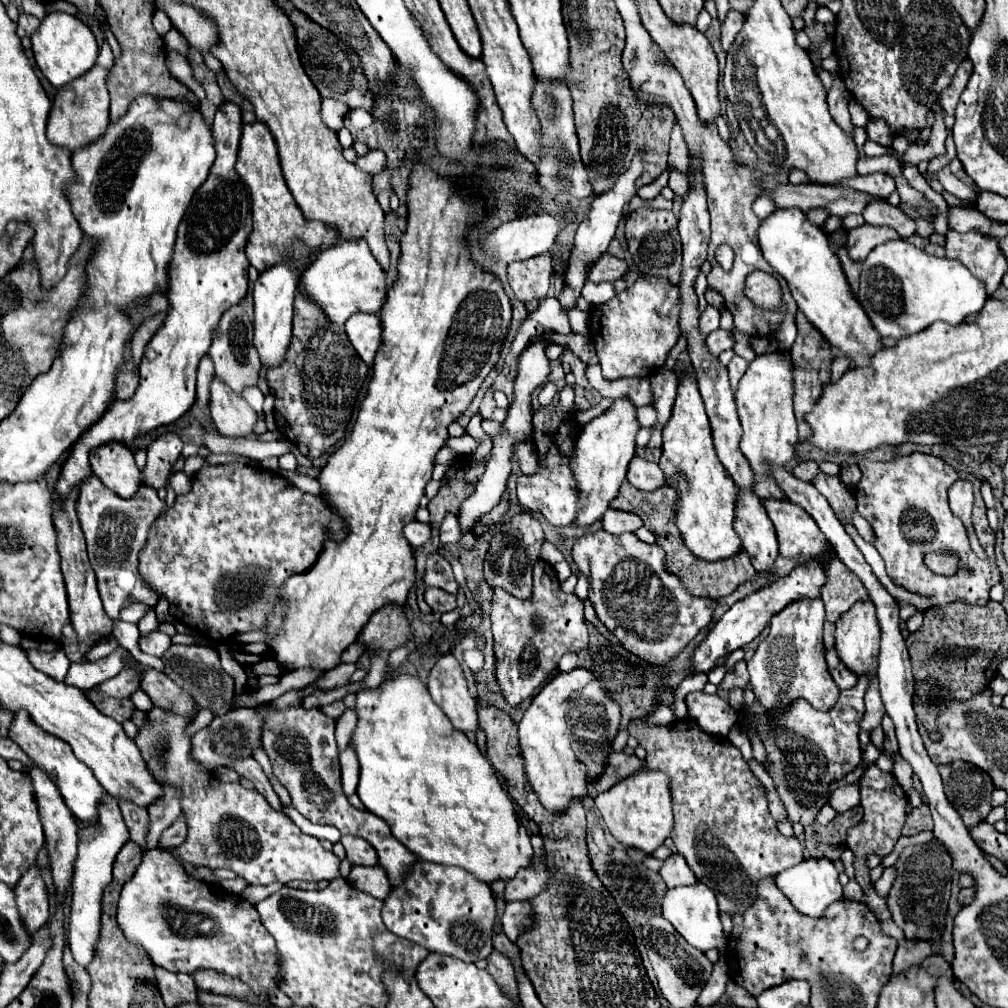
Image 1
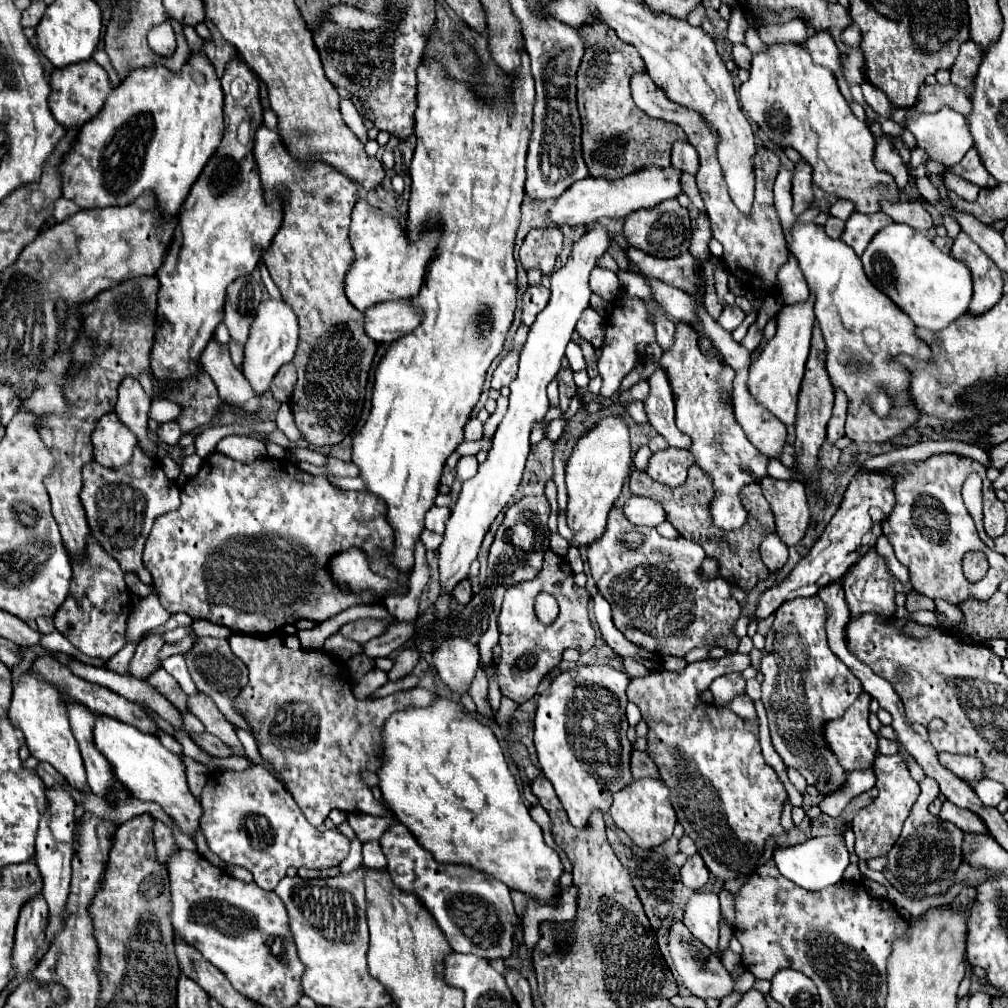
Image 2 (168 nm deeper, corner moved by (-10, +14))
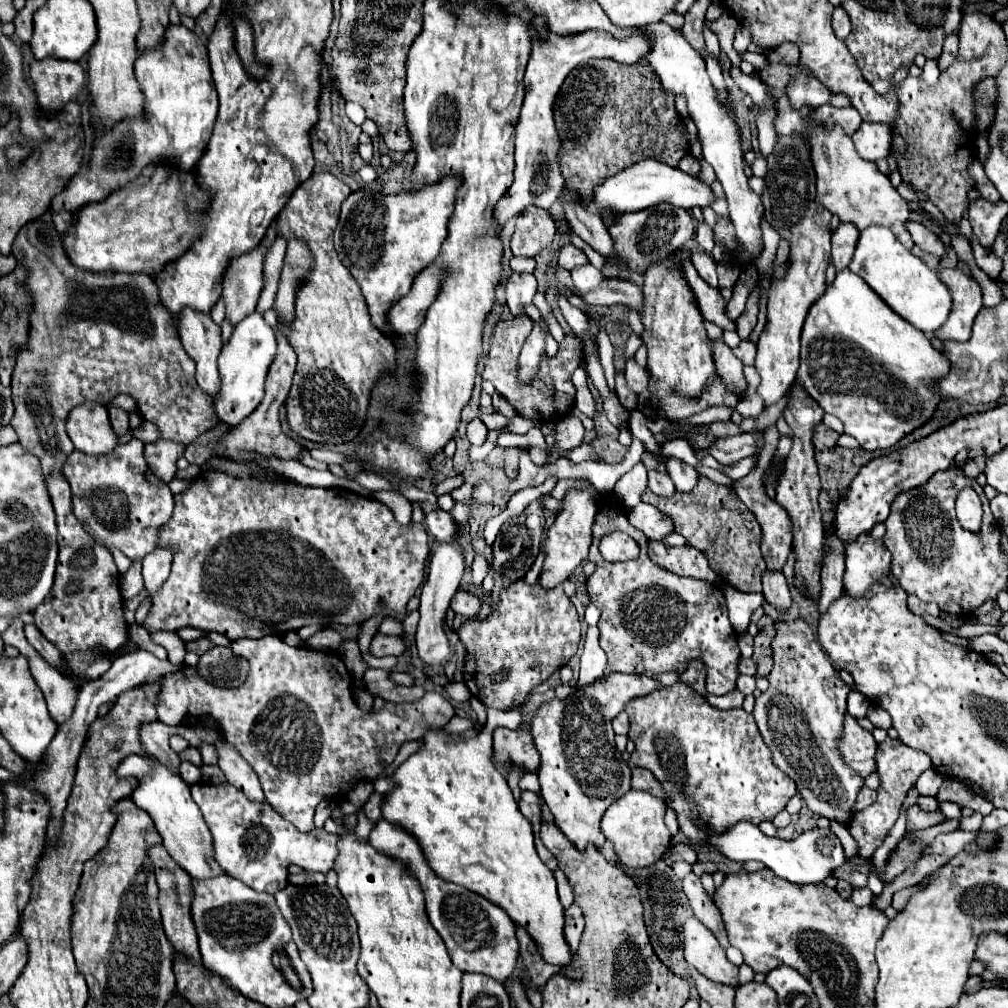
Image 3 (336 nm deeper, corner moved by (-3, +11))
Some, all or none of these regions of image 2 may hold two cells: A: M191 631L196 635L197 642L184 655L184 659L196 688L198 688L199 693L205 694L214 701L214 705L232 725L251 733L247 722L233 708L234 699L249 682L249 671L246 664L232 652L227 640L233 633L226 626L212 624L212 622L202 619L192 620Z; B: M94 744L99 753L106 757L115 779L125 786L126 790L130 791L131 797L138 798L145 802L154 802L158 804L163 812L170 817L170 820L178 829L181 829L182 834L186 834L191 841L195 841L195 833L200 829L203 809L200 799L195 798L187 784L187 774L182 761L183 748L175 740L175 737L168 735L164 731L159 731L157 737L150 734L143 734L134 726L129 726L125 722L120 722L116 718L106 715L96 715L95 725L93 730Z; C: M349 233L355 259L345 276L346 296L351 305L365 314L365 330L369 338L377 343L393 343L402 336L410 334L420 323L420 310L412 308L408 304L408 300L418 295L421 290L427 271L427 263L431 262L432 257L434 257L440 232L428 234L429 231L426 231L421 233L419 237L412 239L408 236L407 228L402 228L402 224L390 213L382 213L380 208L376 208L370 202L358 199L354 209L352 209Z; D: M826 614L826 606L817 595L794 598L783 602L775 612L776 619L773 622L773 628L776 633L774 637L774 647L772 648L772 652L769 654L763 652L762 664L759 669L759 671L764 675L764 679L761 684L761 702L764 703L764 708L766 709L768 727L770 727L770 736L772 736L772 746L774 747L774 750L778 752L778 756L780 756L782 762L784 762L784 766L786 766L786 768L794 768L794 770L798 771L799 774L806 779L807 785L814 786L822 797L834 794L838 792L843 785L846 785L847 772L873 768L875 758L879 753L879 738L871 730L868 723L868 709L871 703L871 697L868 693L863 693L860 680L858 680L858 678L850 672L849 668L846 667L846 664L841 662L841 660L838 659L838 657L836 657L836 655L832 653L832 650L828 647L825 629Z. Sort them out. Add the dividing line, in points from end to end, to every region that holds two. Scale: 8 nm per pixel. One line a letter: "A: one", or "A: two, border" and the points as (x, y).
A: two, border (197, 638), (215, 636), (226, 639)
B: two, border (157, 736), (157, 739), (163, 745), (173, 753), (181, 756)
C: two, border (407, 300), (402, 298), (385, 300), (371, 305), (363, 313)
D: two, border (862, 693), (839, 717), (830, 719), (822, 727), (826, 743), (847, 771)

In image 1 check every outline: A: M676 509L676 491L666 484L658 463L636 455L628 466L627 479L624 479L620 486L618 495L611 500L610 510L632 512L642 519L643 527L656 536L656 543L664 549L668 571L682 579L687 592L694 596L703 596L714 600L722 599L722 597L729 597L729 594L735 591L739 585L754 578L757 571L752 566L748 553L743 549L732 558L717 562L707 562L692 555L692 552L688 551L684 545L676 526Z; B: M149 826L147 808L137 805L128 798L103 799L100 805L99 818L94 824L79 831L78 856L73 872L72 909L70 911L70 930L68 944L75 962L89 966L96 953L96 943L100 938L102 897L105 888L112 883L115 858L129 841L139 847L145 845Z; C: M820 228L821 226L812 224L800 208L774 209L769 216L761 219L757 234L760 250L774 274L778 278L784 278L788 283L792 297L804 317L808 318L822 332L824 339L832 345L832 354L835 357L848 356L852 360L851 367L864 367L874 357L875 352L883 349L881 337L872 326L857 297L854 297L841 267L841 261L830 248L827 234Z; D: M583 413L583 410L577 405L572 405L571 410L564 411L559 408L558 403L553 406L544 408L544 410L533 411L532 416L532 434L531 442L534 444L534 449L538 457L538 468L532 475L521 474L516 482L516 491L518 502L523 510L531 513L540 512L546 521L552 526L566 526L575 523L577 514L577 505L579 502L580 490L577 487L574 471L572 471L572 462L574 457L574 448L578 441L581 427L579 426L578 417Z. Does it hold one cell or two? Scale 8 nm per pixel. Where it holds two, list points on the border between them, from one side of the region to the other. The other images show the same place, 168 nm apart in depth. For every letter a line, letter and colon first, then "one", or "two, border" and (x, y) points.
A: two, border (627, 478), (629, 483), (641, 490), (654, 490), (665, 484)
B: two, border (117, 799), (119, 812), (131, 840)
C: one
D: one

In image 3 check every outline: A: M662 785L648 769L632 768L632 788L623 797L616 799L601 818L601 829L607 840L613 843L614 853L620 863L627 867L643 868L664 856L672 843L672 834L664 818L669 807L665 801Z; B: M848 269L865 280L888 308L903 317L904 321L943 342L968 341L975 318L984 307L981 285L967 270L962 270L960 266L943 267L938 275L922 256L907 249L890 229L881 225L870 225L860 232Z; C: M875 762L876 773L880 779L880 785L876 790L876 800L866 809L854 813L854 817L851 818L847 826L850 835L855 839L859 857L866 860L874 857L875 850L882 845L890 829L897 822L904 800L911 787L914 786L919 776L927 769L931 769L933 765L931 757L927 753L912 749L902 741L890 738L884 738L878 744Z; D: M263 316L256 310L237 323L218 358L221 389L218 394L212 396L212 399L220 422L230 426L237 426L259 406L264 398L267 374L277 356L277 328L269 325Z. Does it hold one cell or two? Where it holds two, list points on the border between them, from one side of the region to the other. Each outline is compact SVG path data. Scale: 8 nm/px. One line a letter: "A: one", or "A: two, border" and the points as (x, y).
A: two, border (632, 788), (647, 790), (664, 800)
B: two, border (938, 276), (949, 287), (952, 306), (944, 323), (932, 334)
C: one
D: one

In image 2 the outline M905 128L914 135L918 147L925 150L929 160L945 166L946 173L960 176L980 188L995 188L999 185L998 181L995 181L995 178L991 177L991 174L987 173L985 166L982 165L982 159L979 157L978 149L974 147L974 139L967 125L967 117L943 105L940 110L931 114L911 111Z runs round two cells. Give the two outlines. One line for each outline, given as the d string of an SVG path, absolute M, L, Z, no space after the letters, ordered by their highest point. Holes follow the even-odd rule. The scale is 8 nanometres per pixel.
M946 105L931 114L911 111L905 128L914 135L918 147L925 150L929 160L943 164L945 168L959 164L966 152L974 147L974 139L971 137L969 125L967 125L967 117Z
M975 147L966 152L959 164L946 168L945 172L960 176L960 178L968 180L980 188L995 188L999 185L998 181L995 181L990 173L987 173L985 166L982 165L978 149Z

